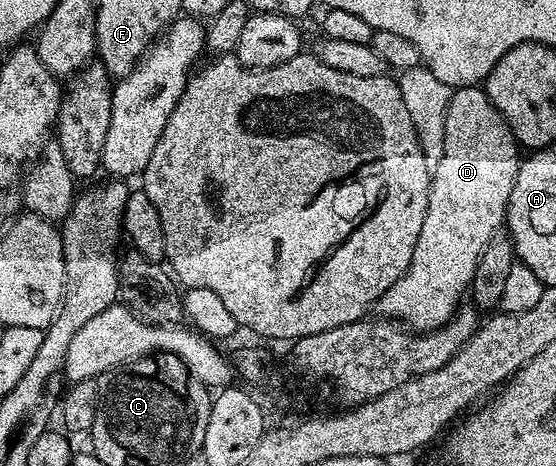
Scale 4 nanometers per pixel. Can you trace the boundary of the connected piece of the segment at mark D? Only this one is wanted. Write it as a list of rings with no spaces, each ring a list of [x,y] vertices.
[[[478,85],[460,86],[452,93],[444,128],[444,152],[431,176],[425,224],[421,224],[421,236],[417,236],[413,260],[397,283],[399,306],[419,332],[440,330],[464,301],[485,244],[489,244],[492,236],[504,225],[509,196],[513,192],[521,161],[520,143],[512,134],[506,118],[491,103],[486,89]]]

